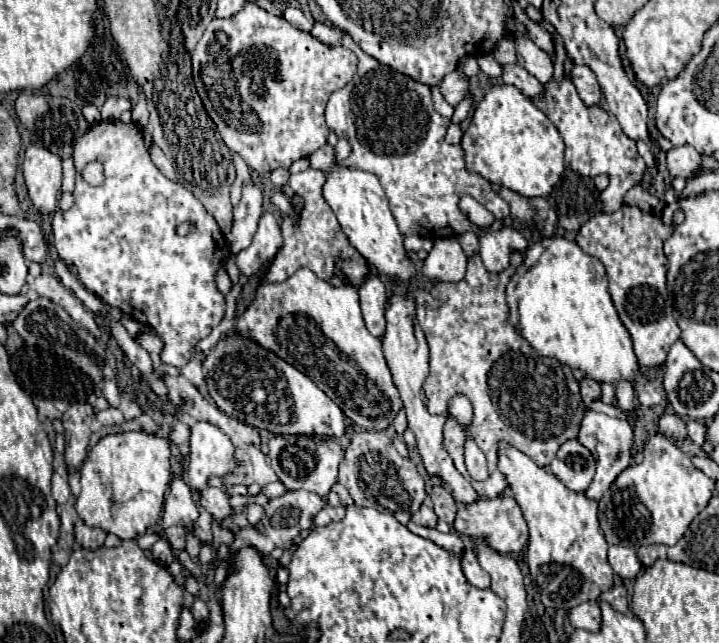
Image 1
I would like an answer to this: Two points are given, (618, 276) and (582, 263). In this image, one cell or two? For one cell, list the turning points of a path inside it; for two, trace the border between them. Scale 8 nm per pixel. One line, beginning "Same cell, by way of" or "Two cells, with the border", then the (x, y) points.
Two cells, with the border (573, 238), (574, 242), (577, 242), (577, 245), (585, 253), (597, 257), (605, 266), (611, 299), (627, 330)

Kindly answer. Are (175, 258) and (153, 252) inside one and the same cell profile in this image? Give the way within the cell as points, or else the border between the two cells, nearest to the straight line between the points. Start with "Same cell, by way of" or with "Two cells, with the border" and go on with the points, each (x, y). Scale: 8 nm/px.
Same cell, by way of (164, 258)

